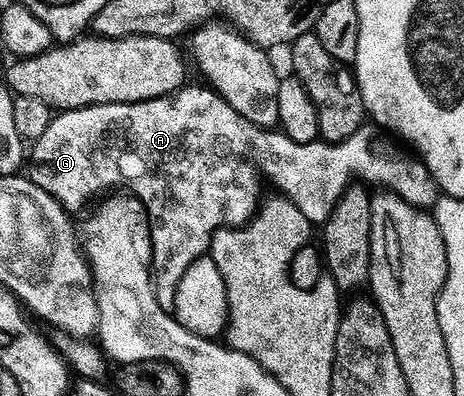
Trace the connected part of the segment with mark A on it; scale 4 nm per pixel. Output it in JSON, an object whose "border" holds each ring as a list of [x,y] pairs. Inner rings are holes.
{"border":[[[186,86],[172,96],[138,104],[109,104],[109,116],[117,116],[117,120],[113,120],[113,124],[117,124],[117,132],[113,132],[113,136],[133,136],[133,140],[117,140],[117,148],[125,152],[125,144],[129,144],[129,152],[121,156],[121,168],[125,168],[125,176],[133,180],[133,194],[142,200],[149,215],[153,239],[152,283],[163,310],[173,312],[175,294],[179,290],[179,282],[183,282],[183,274],[187,274],[195,261],[210,251],[213,235],[221,228],[247,225],[257,216],[263,195],[261,196],[261,180],[257,177],[253,152],[261,156],[261,168],[278,188],[276,191],[295,202],[295,206],[307,214],[314,226],[329,223],[335,206],[354,182],[382,184],[380,187],[384,191],[403,198],[411,206],[422,210],[436,209],[439,189],[425,163],[408,151],[400,152],[392,144],[392,139],[384,140],[381,137],[384,136],[382,129],[376,126],[360,128],[350,140],[342,144],[291,142],[291,138],[281,130],[264,132],[261,128],[254,127],[236,113],[220,93],[212,87],[204,87]],[[121,120],[141,120],[141,124],[121,124]]]}

